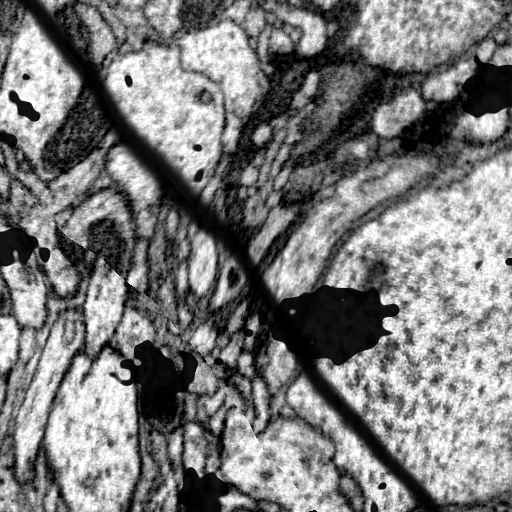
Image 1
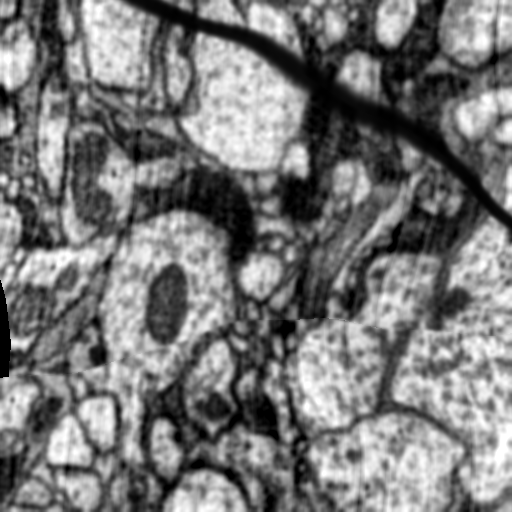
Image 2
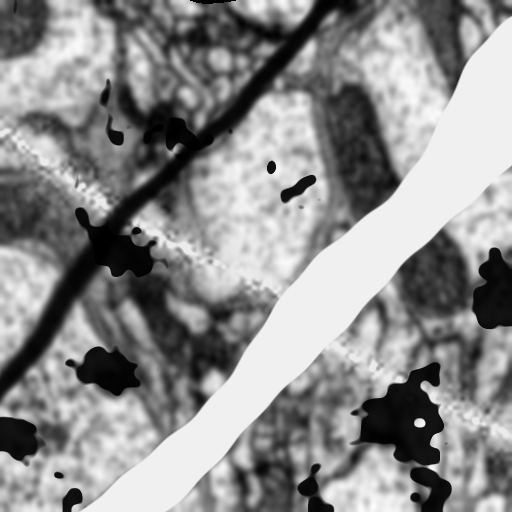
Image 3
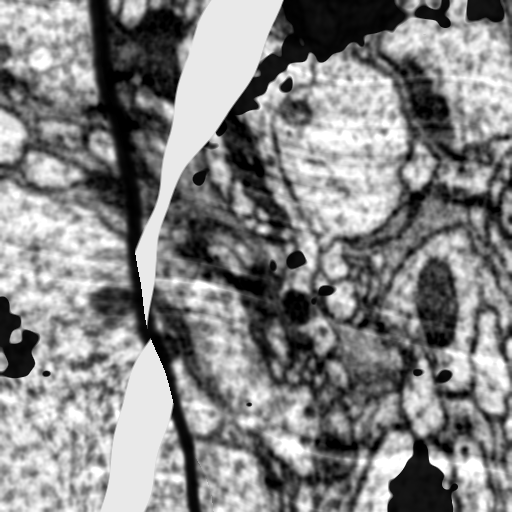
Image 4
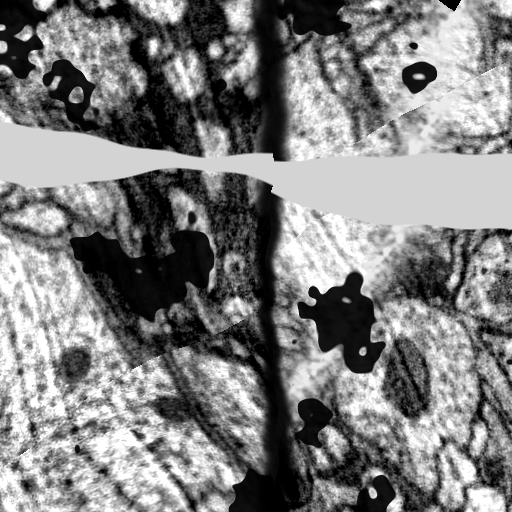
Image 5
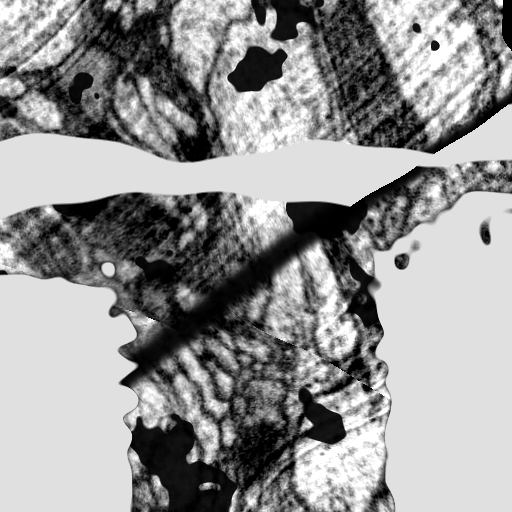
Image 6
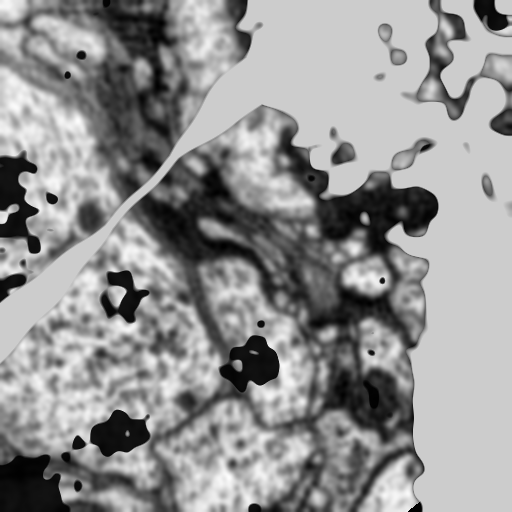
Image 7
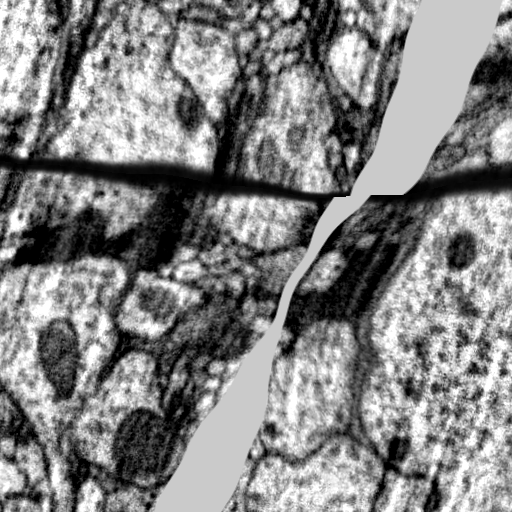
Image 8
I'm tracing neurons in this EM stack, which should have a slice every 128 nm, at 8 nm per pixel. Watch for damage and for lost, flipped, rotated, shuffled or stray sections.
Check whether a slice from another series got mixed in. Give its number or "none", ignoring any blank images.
none

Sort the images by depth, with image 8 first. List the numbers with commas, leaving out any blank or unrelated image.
8, 7, 2, 5, 4, 1, 6, 3

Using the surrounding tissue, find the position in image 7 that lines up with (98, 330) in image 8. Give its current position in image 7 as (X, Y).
(413, 290)

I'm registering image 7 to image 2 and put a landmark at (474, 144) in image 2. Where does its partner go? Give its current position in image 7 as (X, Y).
(98, 76)

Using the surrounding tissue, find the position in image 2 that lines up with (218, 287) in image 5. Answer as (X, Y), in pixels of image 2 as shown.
(384, 150)

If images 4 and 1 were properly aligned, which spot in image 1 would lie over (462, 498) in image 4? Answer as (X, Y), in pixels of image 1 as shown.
(42, 451)

